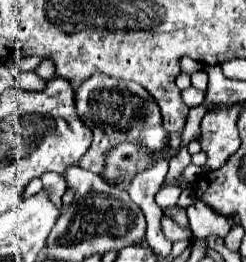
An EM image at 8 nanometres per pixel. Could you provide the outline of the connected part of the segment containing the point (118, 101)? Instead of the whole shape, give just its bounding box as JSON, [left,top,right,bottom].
[75,72,169,174]

